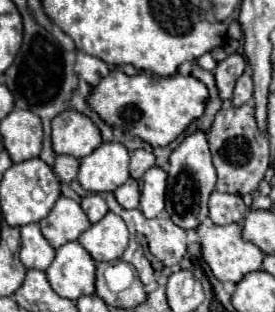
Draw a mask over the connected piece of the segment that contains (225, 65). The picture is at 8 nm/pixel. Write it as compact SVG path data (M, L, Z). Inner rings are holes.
M235 53L235 55L229 55L227 59L223 59L217 65L217 69L213 71L215 73L215 79L217 79L217 87L219 87L219 97L223 101L229 101L231 99L235 81L243 75L243 67L245 67L243 55Z

